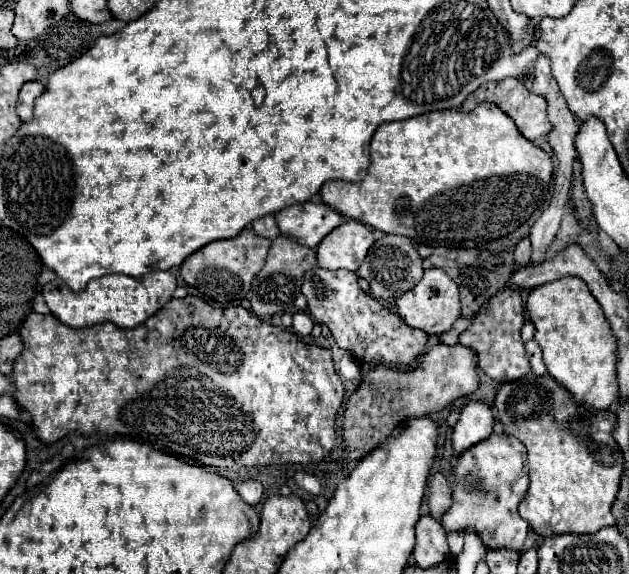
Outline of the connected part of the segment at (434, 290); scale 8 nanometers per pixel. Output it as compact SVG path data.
M428 267L428 269L424 269L424 277L420 279L420 283L412 291L398 297L396 307L398 307L398 315L404 319L406 325L418 327L428 335L442 335L460 317L458 285L446 275L444 269Z

